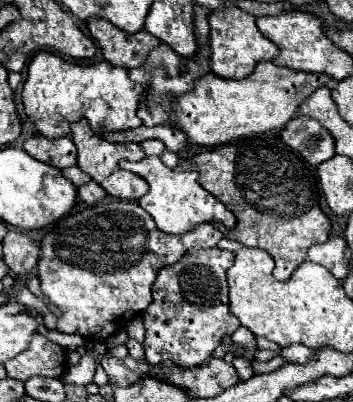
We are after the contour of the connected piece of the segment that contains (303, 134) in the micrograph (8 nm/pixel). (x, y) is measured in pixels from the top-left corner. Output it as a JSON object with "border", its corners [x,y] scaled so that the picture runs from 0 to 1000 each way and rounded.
{"border":[[[861,289],[827,294],[793,338],[884,413],[901,413],[952,383],[946,343],[935,338],[935,328],[918,323],[895,299]]]}

